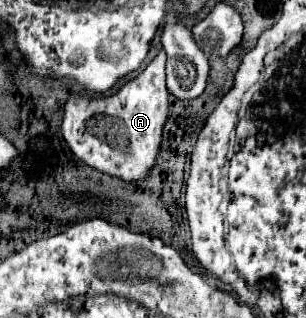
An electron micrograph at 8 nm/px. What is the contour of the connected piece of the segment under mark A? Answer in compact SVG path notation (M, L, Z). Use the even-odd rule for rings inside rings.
M161 50L141 76L125 82L115 96L83 98L79 94L71 94L65 104L61 134L81 162L131 184L149 176L161 148L163 124L169 114L166 59L166 53Z

